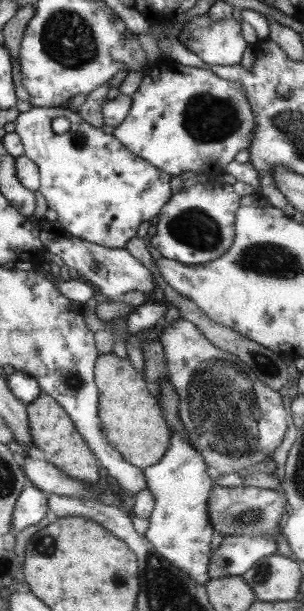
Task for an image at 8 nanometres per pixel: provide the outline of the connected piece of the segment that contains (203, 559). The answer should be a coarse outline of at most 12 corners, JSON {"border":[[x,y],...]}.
{"border":[[175,431],[144,468],[146,538],[201,585],[215,531],[203,454]]}

